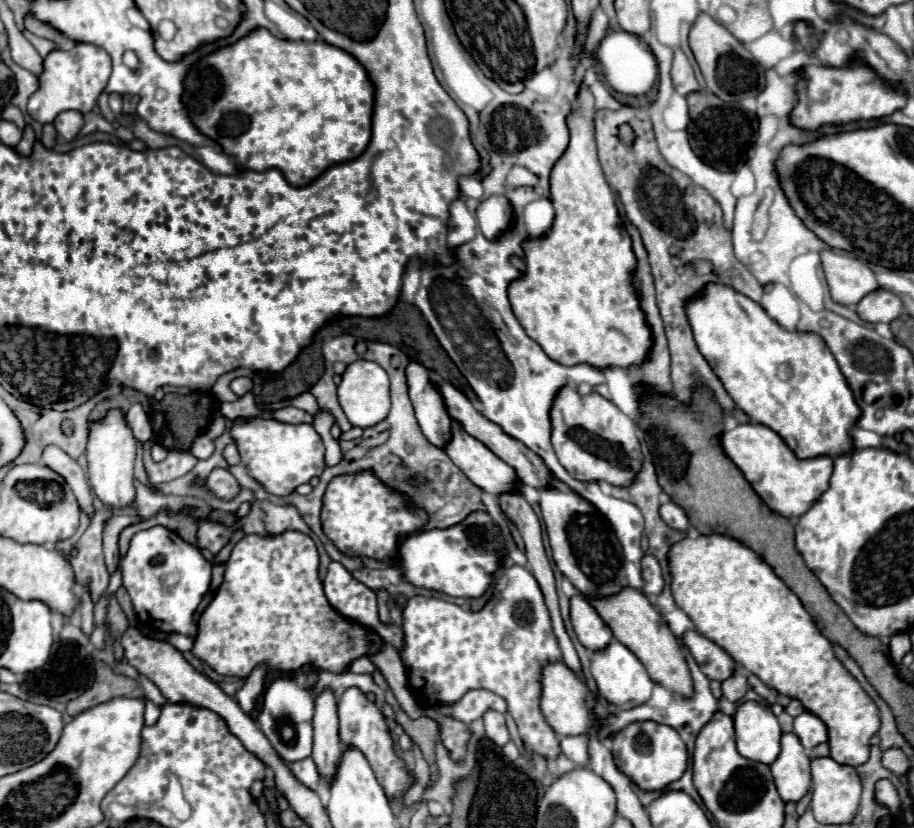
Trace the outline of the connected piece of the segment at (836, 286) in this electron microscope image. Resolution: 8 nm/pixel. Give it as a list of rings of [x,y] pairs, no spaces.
[[[832,250],[820,252],[820,258],[834,302],[856,306],[866,294],[878,288],[874,272],[860,260],[836,254]]]

